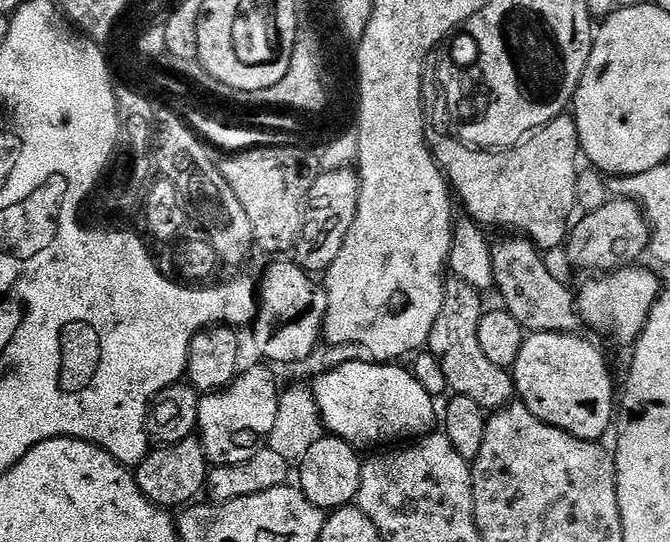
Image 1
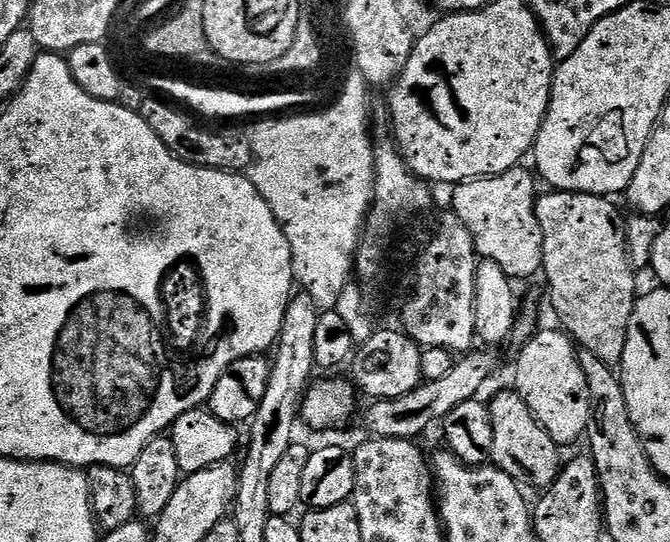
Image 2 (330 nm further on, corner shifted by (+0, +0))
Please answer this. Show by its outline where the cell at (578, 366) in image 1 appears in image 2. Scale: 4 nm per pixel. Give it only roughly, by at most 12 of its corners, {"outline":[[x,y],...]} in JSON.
{"outline":[[540,330],[515,391],[554,443],[592,422],[577,345]]}

